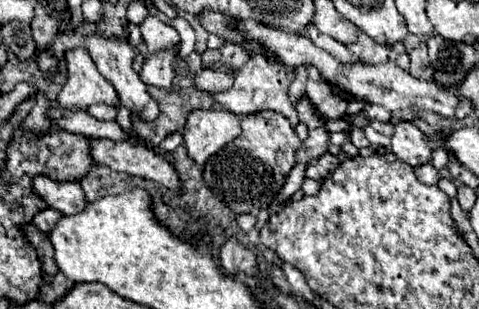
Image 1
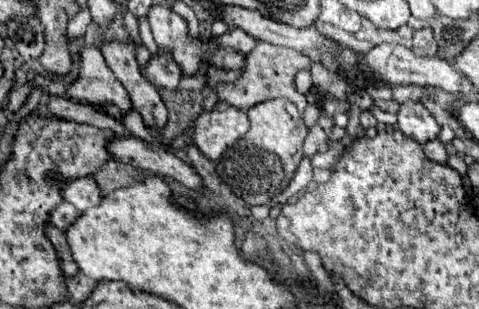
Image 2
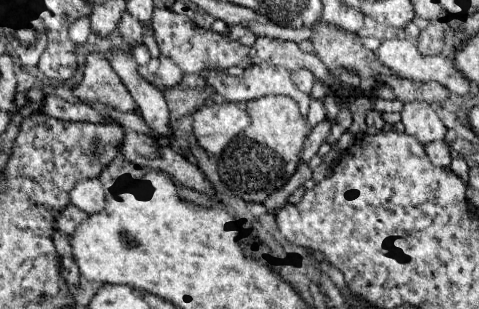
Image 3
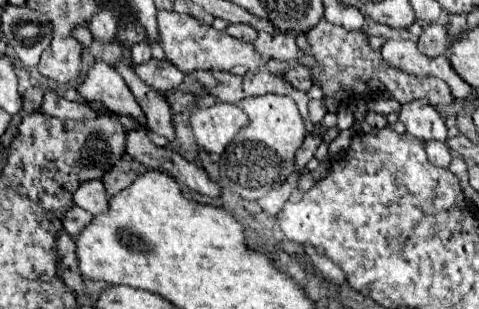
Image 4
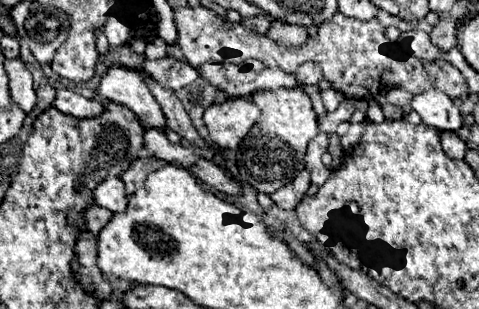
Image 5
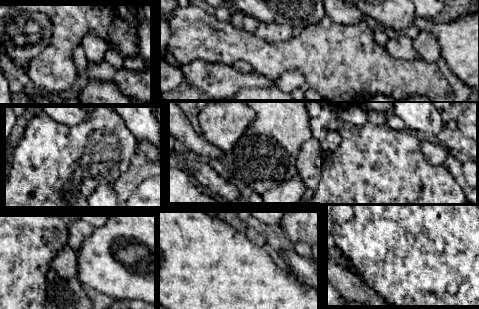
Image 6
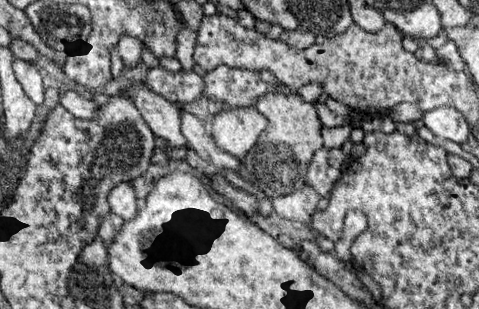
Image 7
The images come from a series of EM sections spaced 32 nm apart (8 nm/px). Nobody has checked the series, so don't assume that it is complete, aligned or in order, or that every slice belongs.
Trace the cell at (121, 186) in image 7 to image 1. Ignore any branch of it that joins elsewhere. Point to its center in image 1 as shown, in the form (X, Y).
(69, 198)

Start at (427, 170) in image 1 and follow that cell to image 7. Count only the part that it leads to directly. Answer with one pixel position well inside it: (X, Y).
(461, 169)

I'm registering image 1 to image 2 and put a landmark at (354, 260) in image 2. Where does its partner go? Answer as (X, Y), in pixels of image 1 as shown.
(338, 276)

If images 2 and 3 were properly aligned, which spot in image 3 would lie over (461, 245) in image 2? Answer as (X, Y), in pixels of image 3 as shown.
(460, 244)

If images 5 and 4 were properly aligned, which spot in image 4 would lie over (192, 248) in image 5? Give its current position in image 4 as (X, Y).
(175, 253)

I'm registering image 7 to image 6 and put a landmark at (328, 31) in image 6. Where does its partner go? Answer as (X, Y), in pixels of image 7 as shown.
(354, 39)

